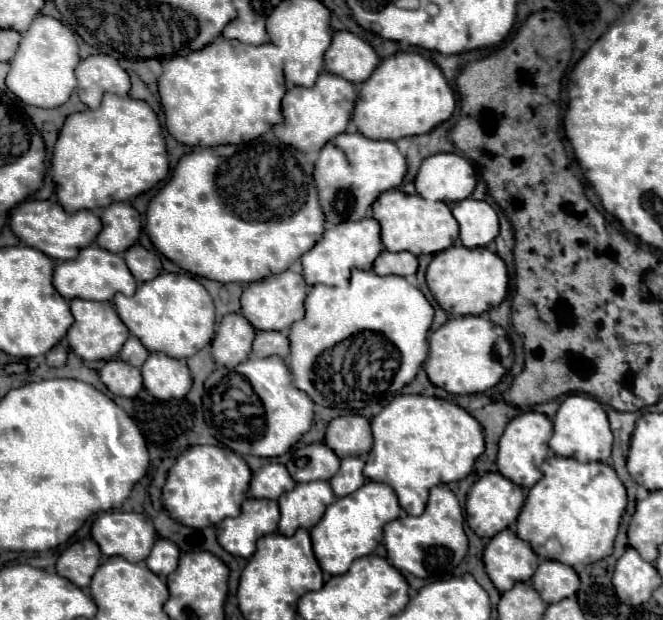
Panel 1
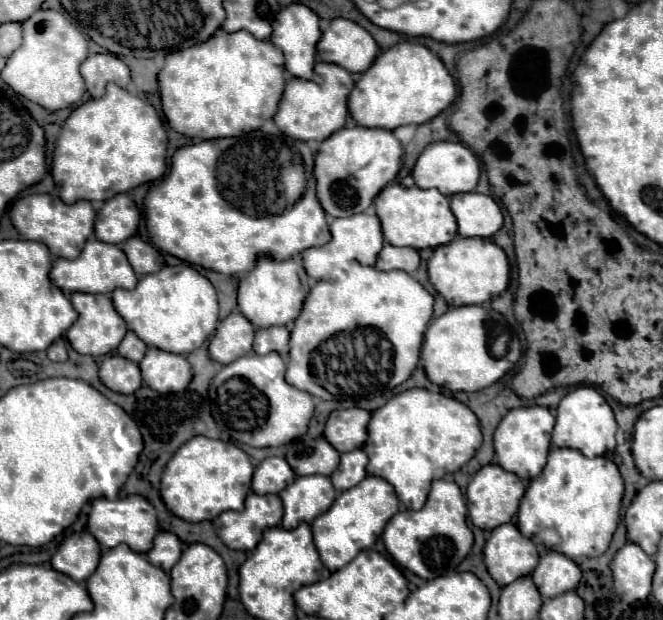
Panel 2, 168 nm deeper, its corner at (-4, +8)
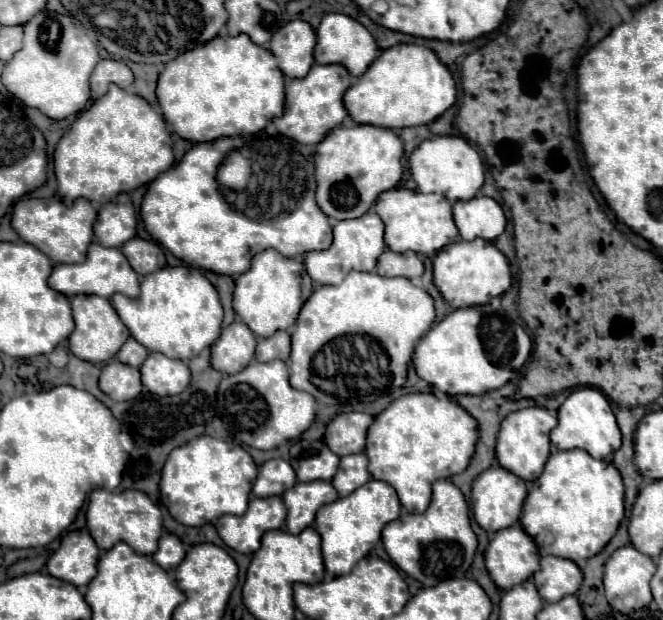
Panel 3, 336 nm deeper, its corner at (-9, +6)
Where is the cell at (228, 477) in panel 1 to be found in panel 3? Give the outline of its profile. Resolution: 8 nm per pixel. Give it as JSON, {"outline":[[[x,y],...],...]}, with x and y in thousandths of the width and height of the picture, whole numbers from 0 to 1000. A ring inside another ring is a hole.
{"outline":[[[305,702],[253,734],[244,753],[241,805],[268,844],[302,850],[341,827],[365,831],[386,766],[386,747],[359,715],[341,715],[335,708]]]}

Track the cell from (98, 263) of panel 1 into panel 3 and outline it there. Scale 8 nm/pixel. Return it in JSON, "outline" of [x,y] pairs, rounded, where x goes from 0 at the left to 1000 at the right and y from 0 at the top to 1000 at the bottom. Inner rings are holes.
{"outline":[[[139,392],[130,411],[127,424],[112,424],[112,427],[84,427],[72,460],[100,476],[100,479],[112,479],[121,473],[139,473],[139,476],[151,476],[166,482],[172,473],[184,473],[193,479],[208,479],[208,466],[211,466],[211,453],[208,444],[202,440],[202,434],[196,434],[196,424],[190,421],[190,415],[184,411],[181,402],[166,402],[166,398],[154,398],[151,392]]]}

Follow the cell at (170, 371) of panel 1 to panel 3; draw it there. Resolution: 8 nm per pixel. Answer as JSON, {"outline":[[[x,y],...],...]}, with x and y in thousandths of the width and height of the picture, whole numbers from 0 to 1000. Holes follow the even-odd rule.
{"outline":[[[223,569],[211,592],[214,621],[241,640],[268,637],[287,621],[287,595],[271,579],[256,579],[244,569]]]}

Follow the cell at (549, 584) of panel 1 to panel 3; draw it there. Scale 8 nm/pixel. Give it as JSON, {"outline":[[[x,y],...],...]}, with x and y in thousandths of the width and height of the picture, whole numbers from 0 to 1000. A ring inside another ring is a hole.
{"outline":[[[817,898],[814,921],[805,924],[805,944],[814,963],[827,973],[845,969],[854,960],[866,960],[878,944],[878,921],[860,902]]]}

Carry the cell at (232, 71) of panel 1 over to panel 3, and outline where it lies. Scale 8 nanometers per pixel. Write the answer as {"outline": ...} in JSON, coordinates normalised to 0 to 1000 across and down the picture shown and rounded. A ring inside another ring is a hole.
{"outline":[[[368,53],[359,60],[323,60],[299,79],[268,89],[262,98],[250,102],[241,118],[235,156],[244,176],[247,192],[259,208],[284,227],[323,227],[332,221],[380,218],[395,211],[413,189],[422,189],[428,179],[428,121],[419,111],[416,92],[377,66]]]}

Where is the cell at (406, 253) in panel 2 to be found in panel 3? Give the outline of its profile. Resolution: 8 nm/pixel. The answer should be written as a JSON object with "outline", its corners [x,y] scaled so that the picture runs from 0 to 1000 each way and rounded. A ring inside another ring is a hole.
{"outline":[[[582,402],[570,415],[570,444],[579,447],[612,447],[612,450],[627,450],[640,440],[640,427],[627,408],[594,408]]]}

